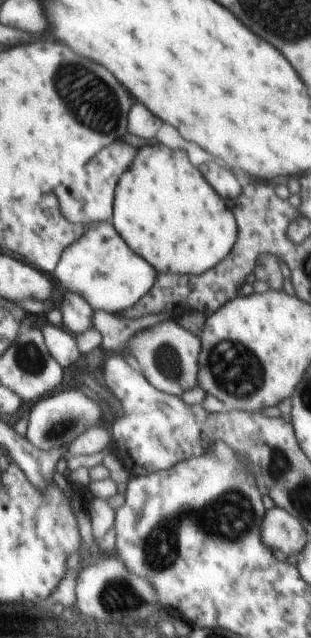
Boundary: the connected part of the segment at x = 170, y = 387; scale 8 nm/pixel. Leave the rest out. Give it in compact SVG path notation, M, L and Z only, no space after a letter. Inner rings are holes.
M174 318L172 320L162 321L156 326L140 331L130 339L130 354L136 358L136 362L138 362L138 366L140 366L144 378L146 378L154 388L177 397L181 397L186 390L190 390L198 385L197 374L199 371L200 351L201 340L182 328L182 326L179 326Z

